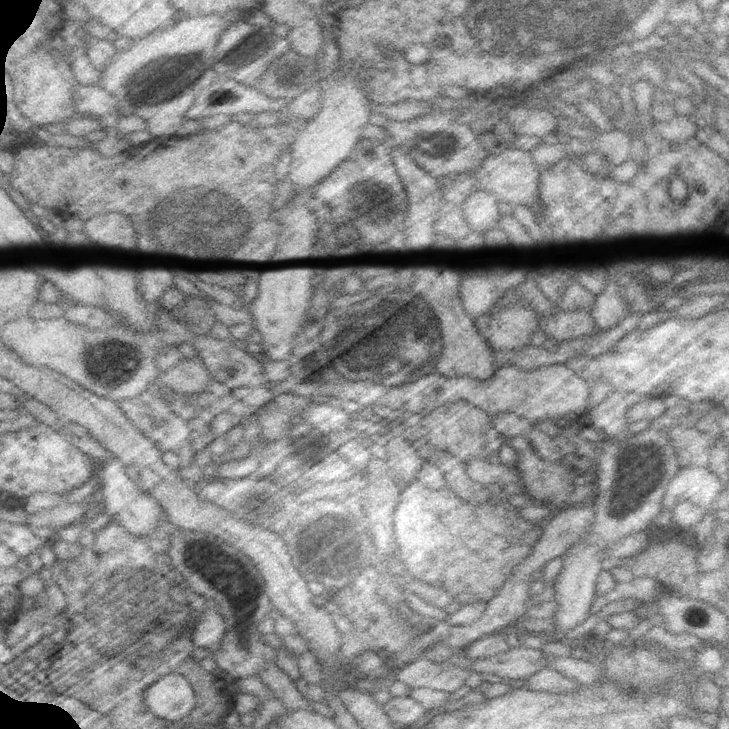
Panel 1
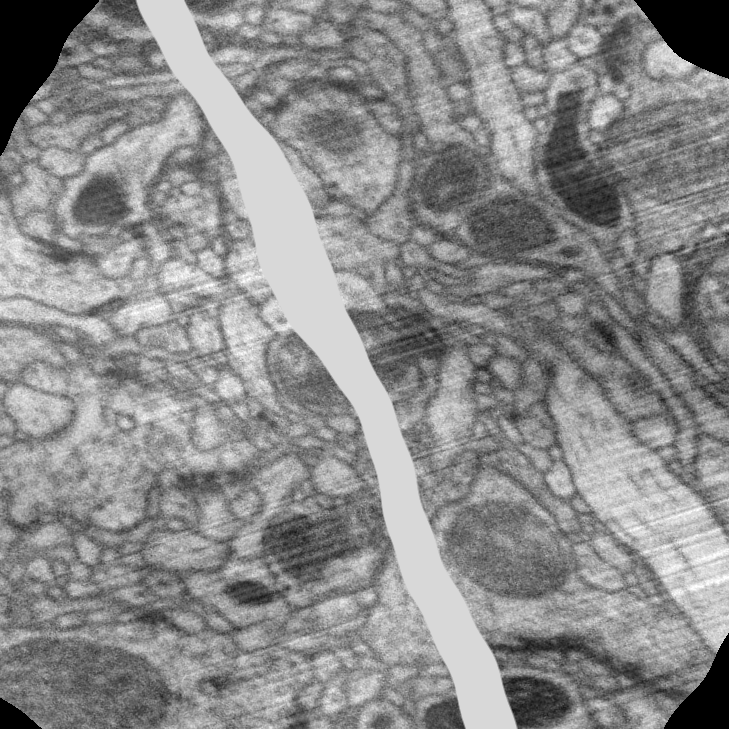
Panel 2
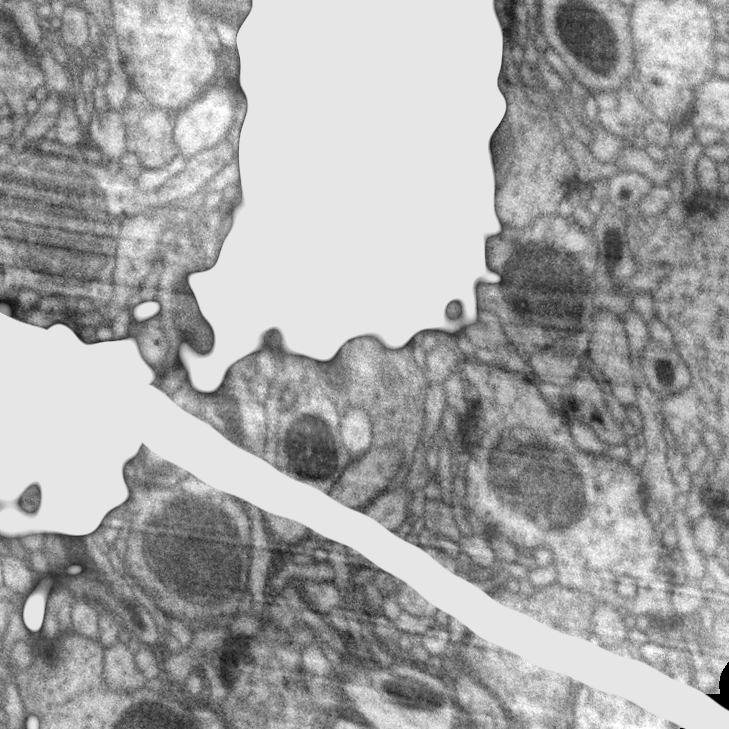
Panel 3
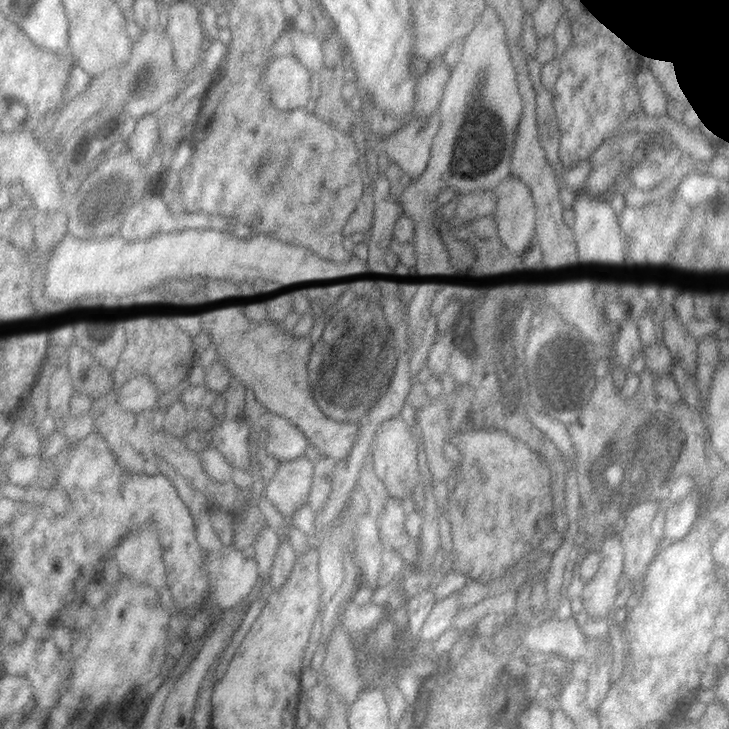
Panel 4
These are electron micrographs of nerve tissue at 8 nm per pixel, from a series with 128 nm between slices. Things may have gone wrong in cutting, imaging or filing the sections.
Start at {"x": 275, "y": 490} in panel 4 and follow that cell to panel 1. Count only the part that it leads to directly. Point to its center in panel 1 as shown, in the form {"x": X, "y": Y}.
{"x": 513, "y": 328}

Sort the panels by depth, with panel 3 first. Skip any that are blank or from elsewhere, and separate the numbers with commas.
3, 2, 1, 4

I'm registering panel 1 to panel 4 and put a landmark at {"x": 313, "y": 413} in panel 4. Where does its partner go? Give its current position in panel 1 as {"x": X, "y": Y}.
{"x": 439, "y": 314}

